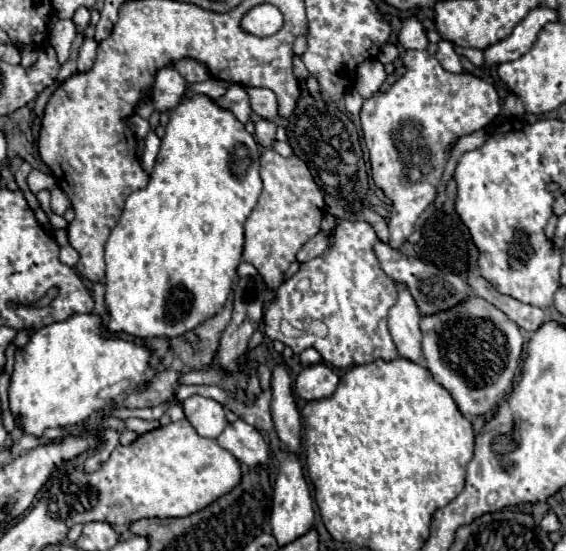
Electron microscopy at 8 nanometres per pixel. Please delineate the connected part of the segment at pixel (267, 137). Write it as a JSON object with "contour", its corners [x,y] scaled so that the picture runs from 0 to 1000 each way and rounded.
{"contour":[[[461,216],[454,220],[451,227],[451,252],[461,267],[479,267],[482,256],[486,256],[486,238],[489,238],[489,227],[475,216]]]}

